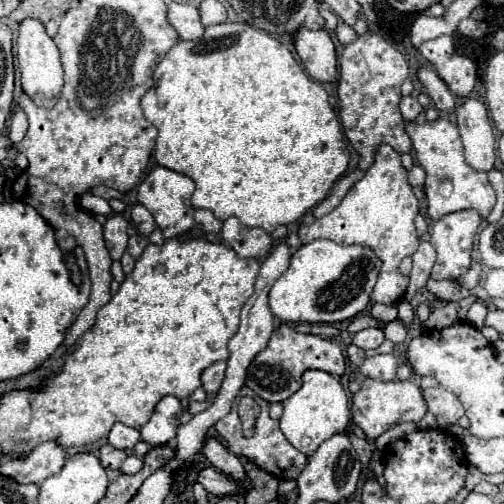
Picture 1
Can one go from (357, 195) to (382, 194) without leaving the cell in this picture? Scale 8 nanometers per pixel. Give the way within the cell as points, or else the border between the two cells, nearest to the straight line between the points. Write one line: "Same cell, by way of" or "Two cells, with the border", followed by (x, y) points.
Same cell, by way of (369, 195)

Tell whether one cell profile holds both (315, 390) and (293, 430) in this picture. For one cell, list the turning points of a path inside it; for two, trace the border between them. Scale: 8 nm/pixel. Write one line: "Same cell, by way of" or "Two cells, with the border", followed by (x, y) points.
Same cell, by way of (307, 403)

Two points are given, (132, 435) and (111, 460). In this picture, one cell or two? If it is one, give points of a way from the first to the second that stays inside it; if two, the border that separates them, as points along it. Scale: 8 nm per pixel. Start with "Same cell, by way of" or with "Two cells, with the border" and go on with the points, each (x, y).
Two cells, with the border (107, 443), (110, 444), (110, 446), (113, 446), (114, 448), (119, 448), (129, 453)

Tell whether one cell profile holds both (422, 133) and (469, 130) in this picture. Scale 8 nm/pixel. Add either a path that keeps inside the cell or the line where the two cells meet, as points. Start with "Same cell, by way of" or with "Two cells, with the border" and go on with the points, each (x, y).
Two cells, with the border (453, 119), (459, 128), (466, 162), (474, 170), (486, 173)

